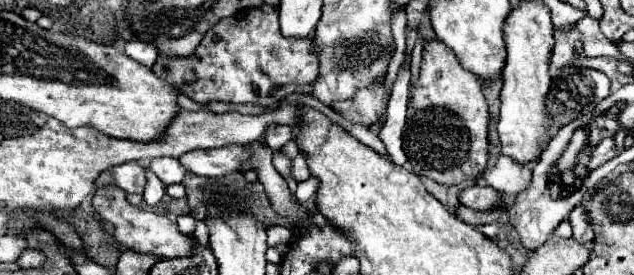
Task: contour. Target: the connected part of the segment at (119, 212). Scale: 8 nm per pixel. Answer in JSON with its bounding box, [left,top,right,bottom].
[92,184,194,258]

